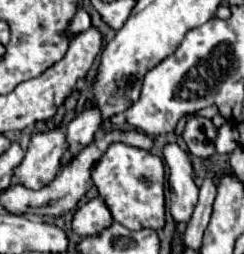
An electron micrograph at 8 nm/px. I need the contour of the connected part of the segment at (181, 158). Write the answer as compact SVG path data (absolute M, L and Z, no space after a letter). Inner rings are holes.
M168 144L164 148L164 160L170 168L170 190L172 190L170 214L174 224L184 224L190 220L194 206L198 202L198 186L194 184L194 170L188 154L178 144Z

